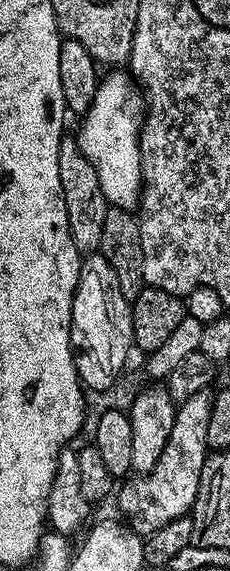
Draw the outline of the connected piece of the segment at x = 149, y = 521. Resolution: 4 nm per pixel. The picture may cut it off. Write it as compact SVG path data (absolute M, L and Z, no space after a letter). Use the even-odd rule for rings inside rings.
M204 389L177 407L172 432L164 444L164 452L160 452L160 460L156 460L153 468L143 477L146 479L143 480L142 486L138 482L126 480L117 487L118 510L123 515L118 514L135 533L148 536L164 528L164 524L193 511L202 479L202 469L208 457L206 441L211 397L211 391ZM142 498L146 502L142 502Z

